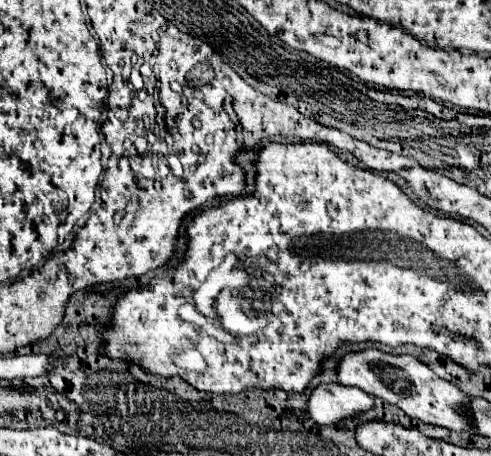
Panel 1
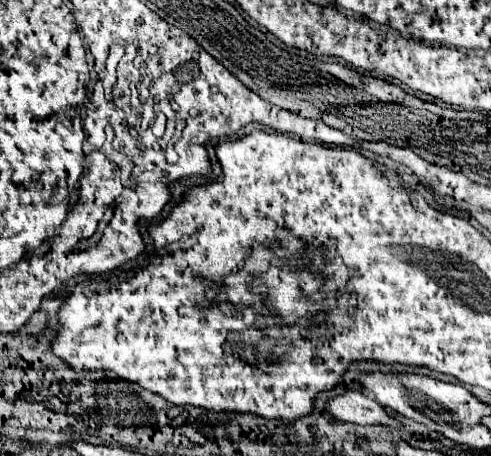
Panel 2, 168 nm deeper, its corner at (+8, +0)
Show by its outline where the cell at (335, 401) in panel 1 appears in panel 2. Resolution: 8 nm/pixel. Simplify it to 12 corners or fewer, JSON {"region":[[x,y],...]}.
{"region":[[360,390],[326,400],[324,412],[340,422],[386,424],[392,420]]}

